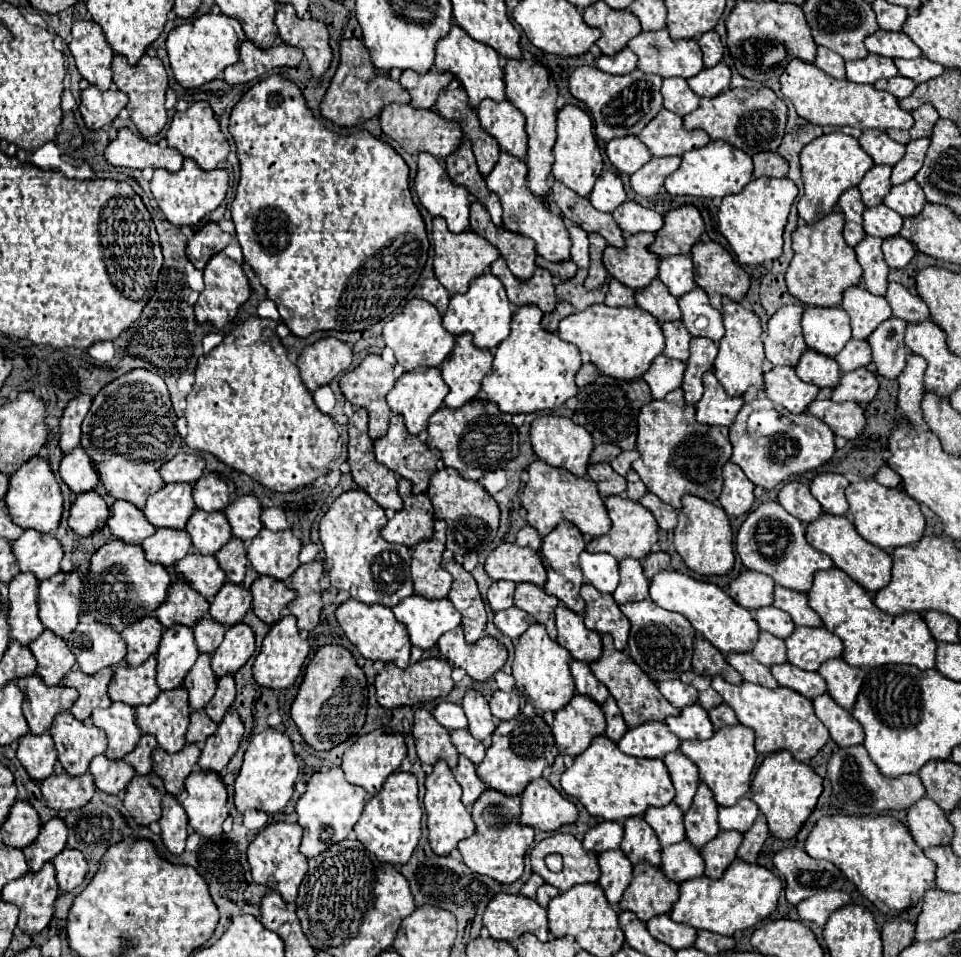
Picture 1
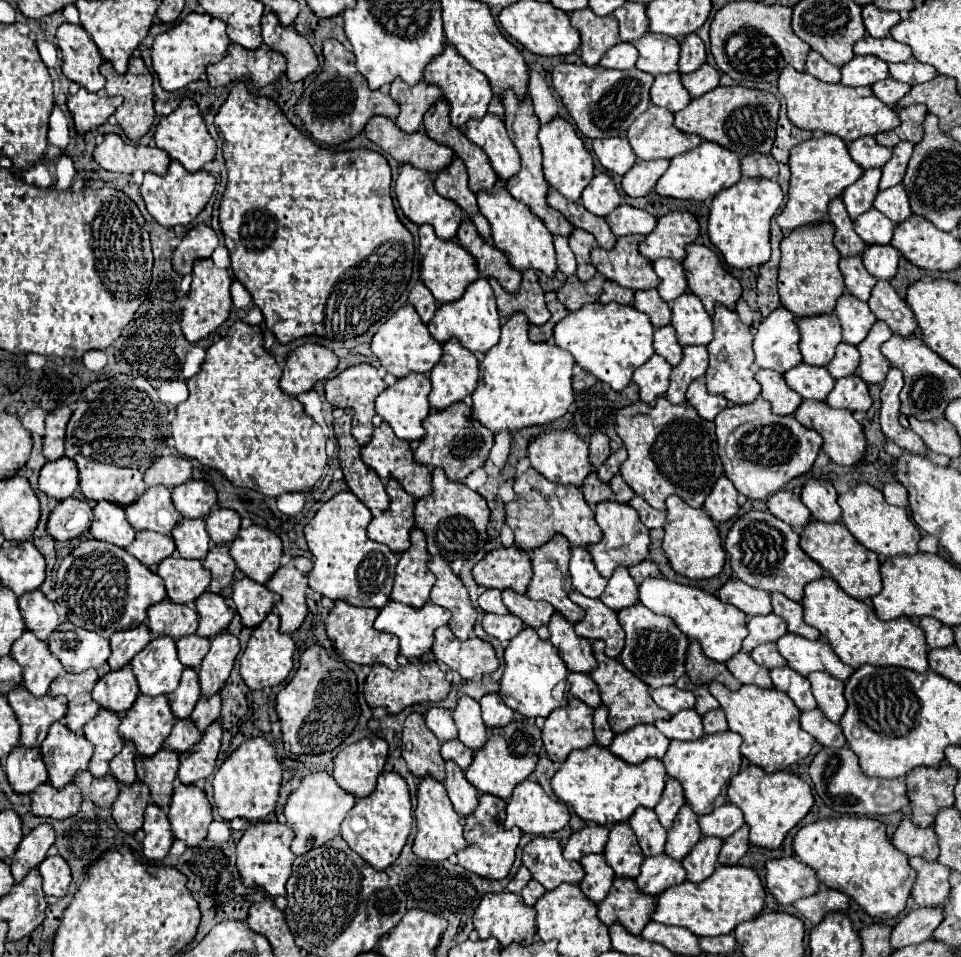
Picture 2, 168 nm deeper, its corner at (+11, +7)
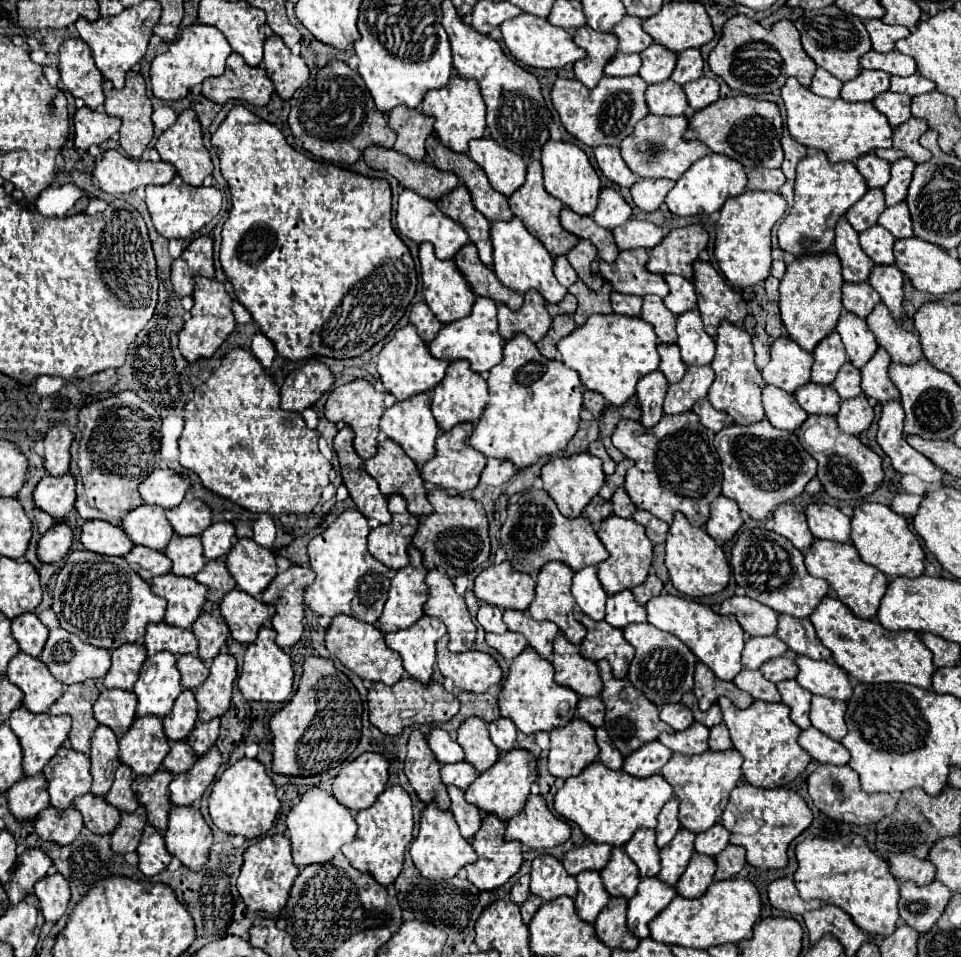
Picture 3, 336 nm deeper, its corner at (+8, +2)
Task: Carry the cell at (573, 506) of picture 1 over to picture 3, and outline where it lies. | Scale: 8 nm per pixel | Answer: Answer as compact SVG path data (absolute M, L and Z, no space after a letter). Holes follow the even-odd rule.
M546 491L526 493L516 505L510 505L506 513L508 517L500 529L500 543L504 545L512 567L520 573L534 575L548 561L560 561L568 565L572 571L580 571L588 565L596 567L608 559L608 551L598 539L592 523L584 517L578 519L562 517L556 503L550 499Z

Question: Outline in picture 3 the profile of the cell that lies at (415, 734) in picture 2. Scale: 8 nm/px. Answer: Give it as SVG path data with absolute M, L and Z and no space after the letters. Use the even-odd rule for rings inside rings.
M414 729L408 739L408 755L404 763L404 773L420 797L420 801L436 803L438 809L448 811L450 797L446 793L446 787L440 781L440 765L434 759L424 735Z

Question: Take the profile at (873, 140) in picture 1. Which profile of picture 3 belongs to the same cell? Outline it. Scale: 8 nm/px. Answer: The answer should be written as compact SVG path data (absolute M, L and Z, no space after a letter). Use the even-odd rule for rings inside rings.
M868 153L868 155L860 157L856 161L856 167L858 167L860 175L864 177L866 185L872 187L872 189L874 187L882 189L890 181L890 163L880 159L880 157L876 157L874 153Z

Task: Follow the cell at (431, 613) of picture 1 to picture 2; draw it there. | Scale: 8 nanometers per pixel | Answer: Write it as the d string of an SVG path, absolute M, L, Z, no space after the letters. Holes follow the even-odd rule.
M391 600L379 610L375 628L391 632L401 642L401 654L407 658L421 658L433 644L433 632L449 622L449 610L427 602L421 608L409 608Z

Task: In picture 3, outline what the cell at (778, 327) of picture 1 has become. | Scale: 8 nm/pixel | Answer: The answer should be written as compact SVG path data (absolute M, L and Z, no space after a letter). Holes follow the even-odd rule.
M780 337L770 347L770 363L762 371L762 379L766 385L794 393L810 381L812 363L812 353L806 353L790 337Z

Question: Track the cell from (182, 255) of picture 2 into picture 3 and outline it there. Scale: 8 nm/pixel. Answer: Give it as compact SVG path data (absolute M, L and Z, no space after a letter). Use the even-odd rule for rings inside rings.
M196 237L184 253L174 259L170 281L174 291L180 297L192 295L196 275L204 275L208 279L214 277L214 259L212 259L212 239L210 237Z

